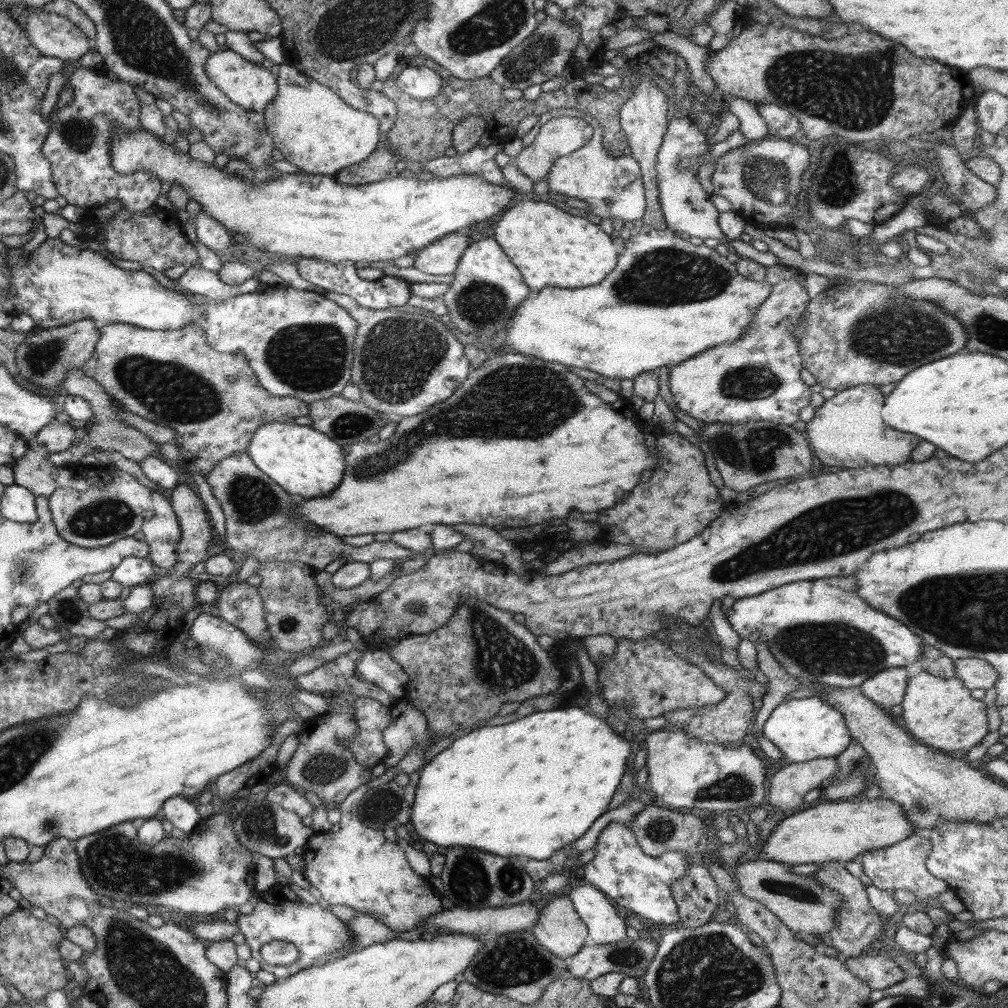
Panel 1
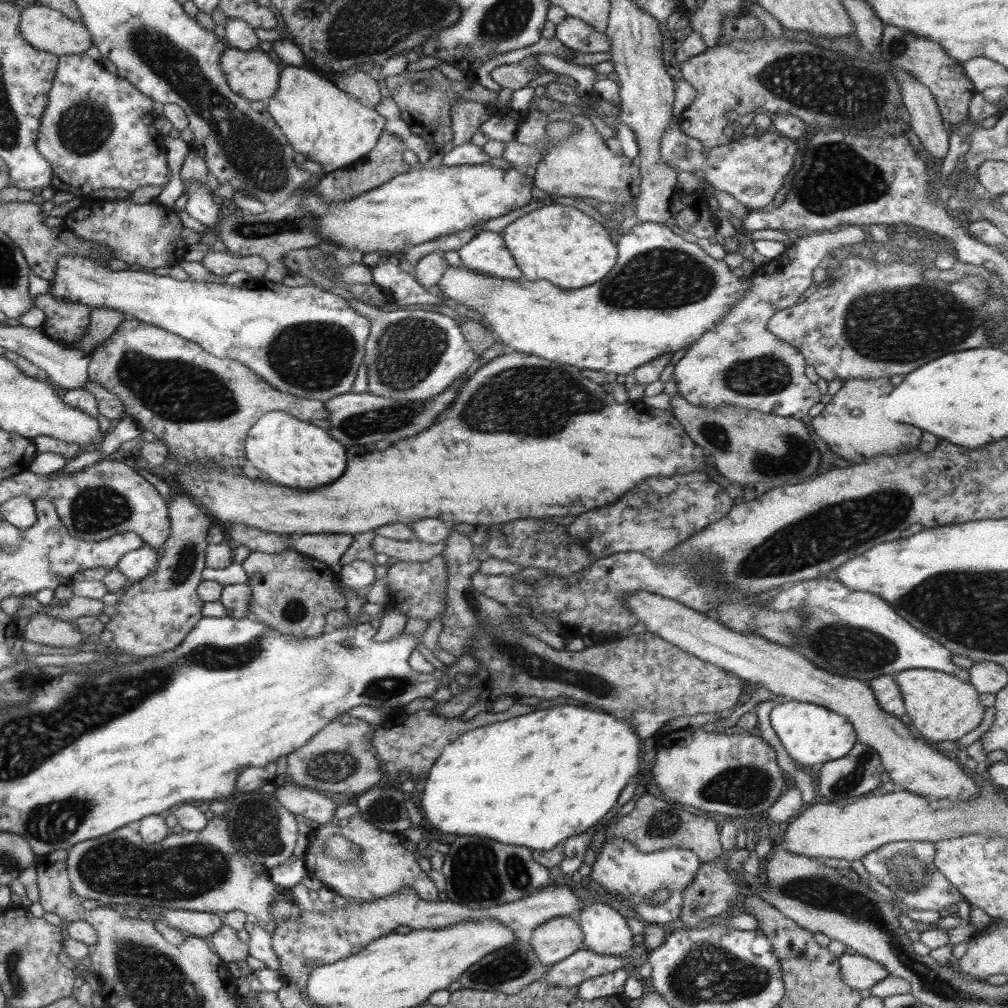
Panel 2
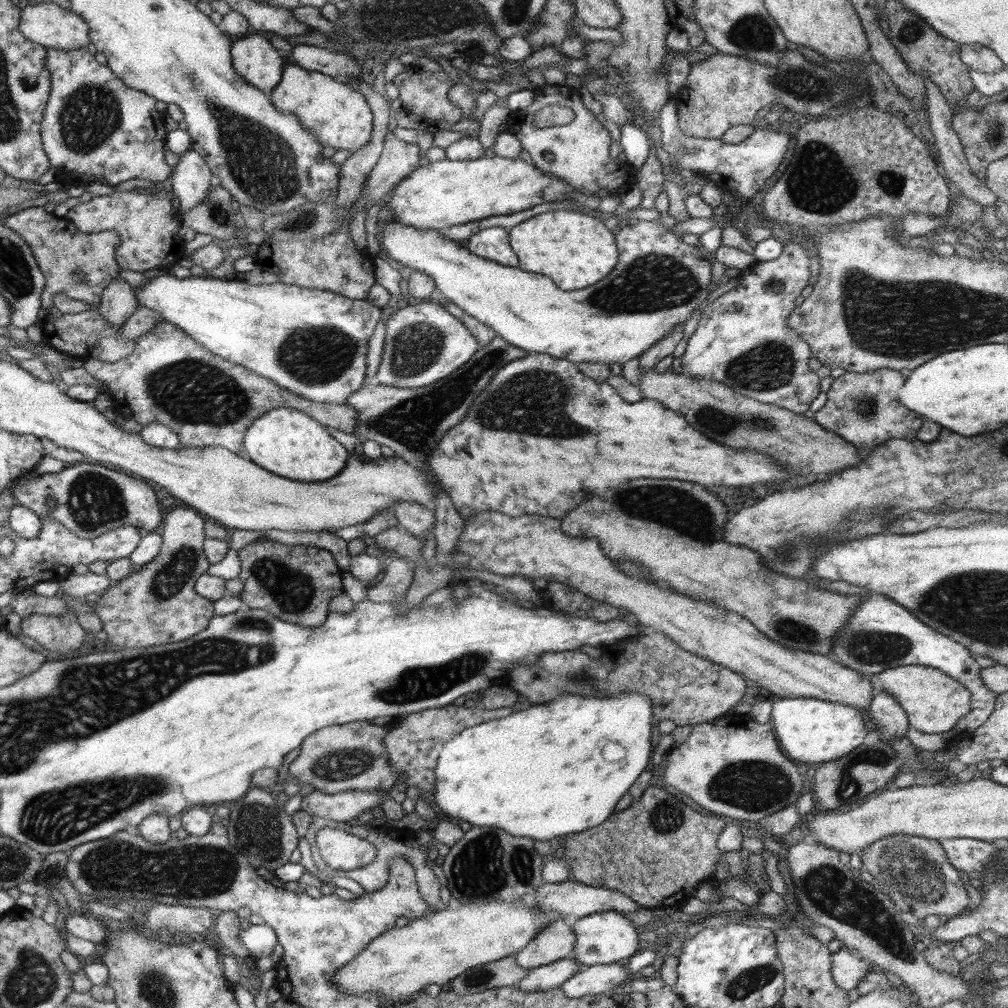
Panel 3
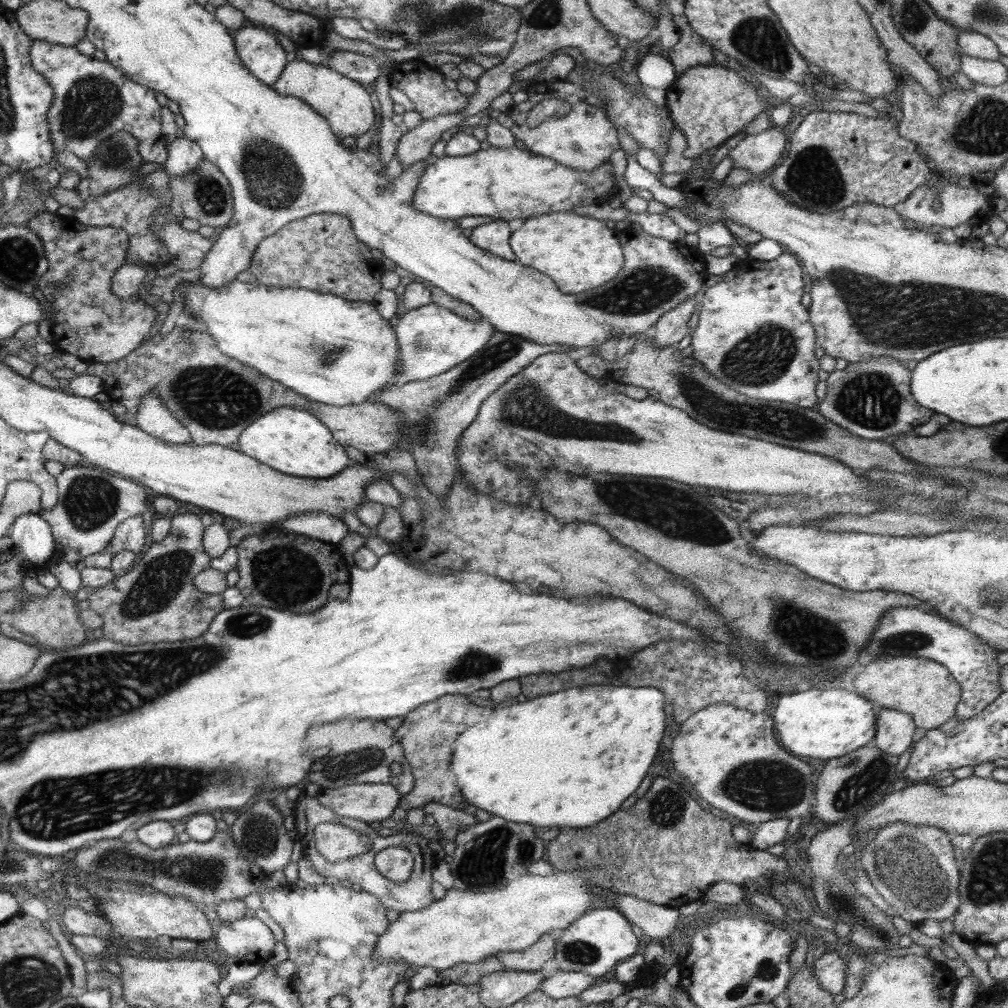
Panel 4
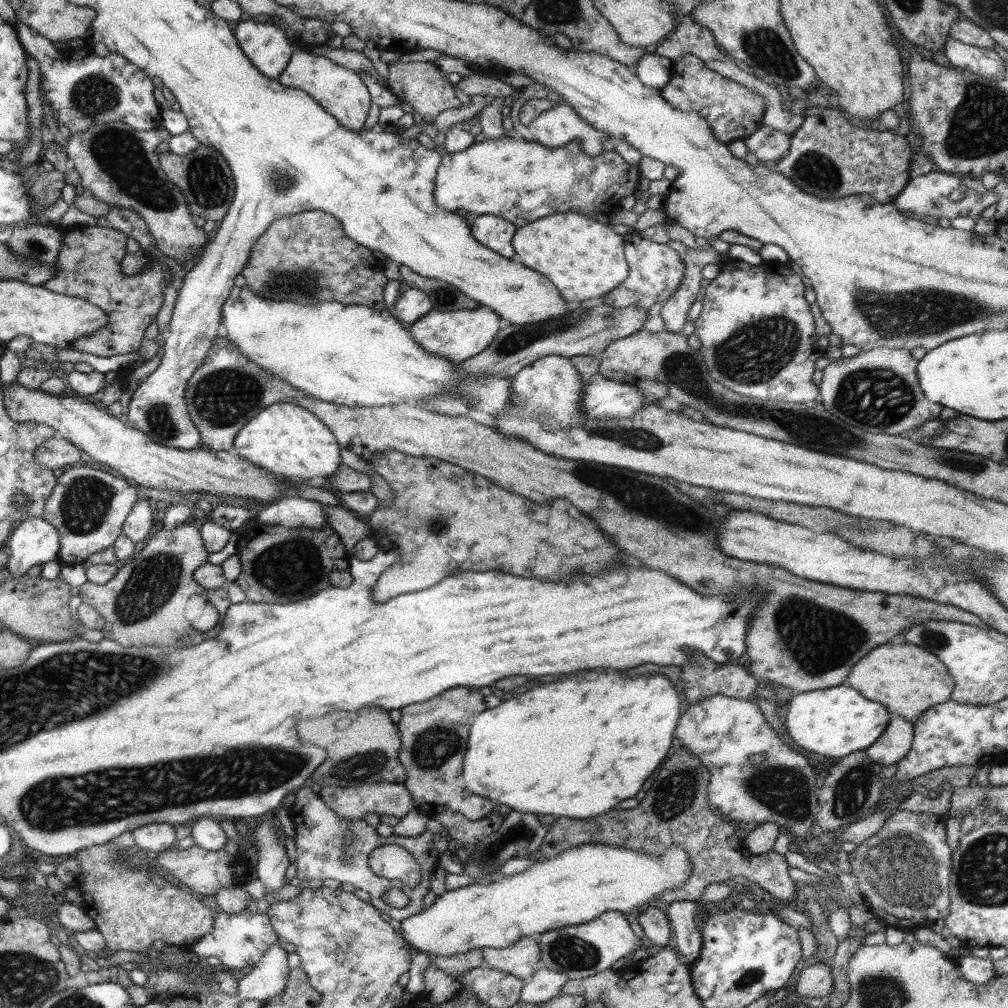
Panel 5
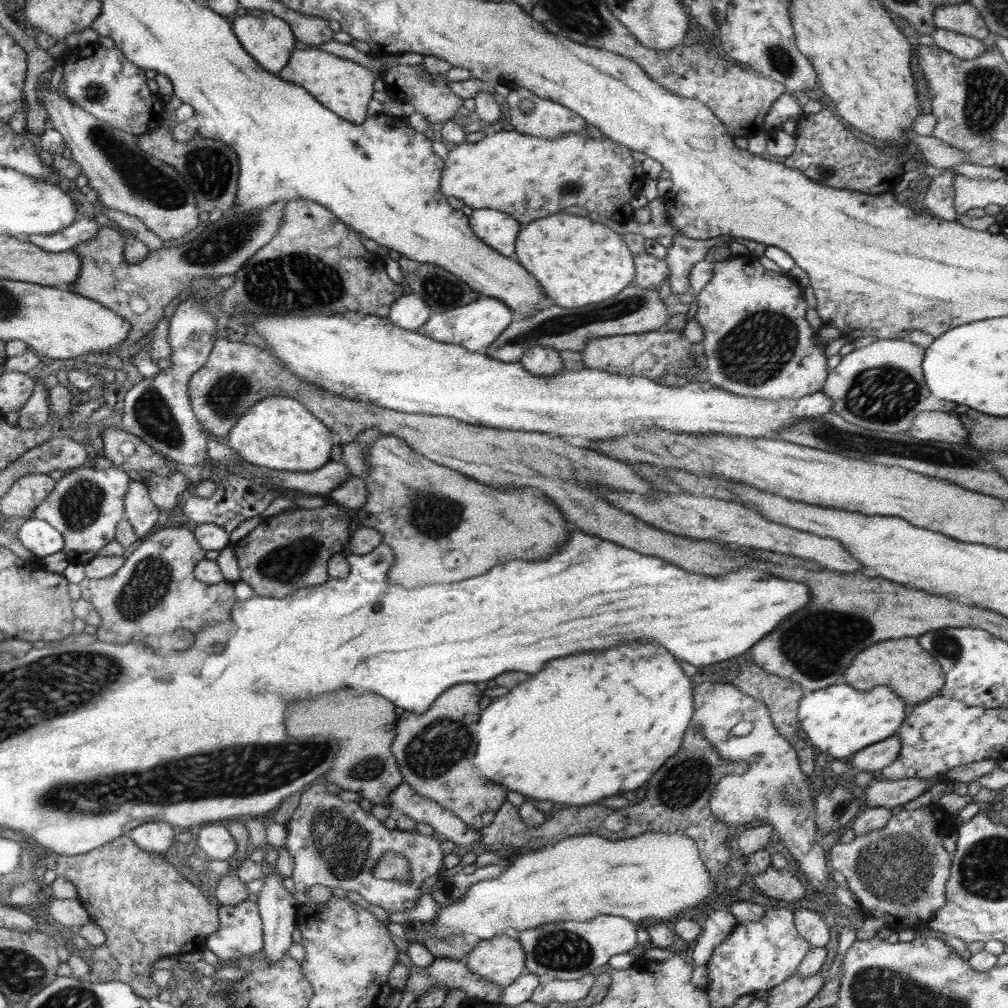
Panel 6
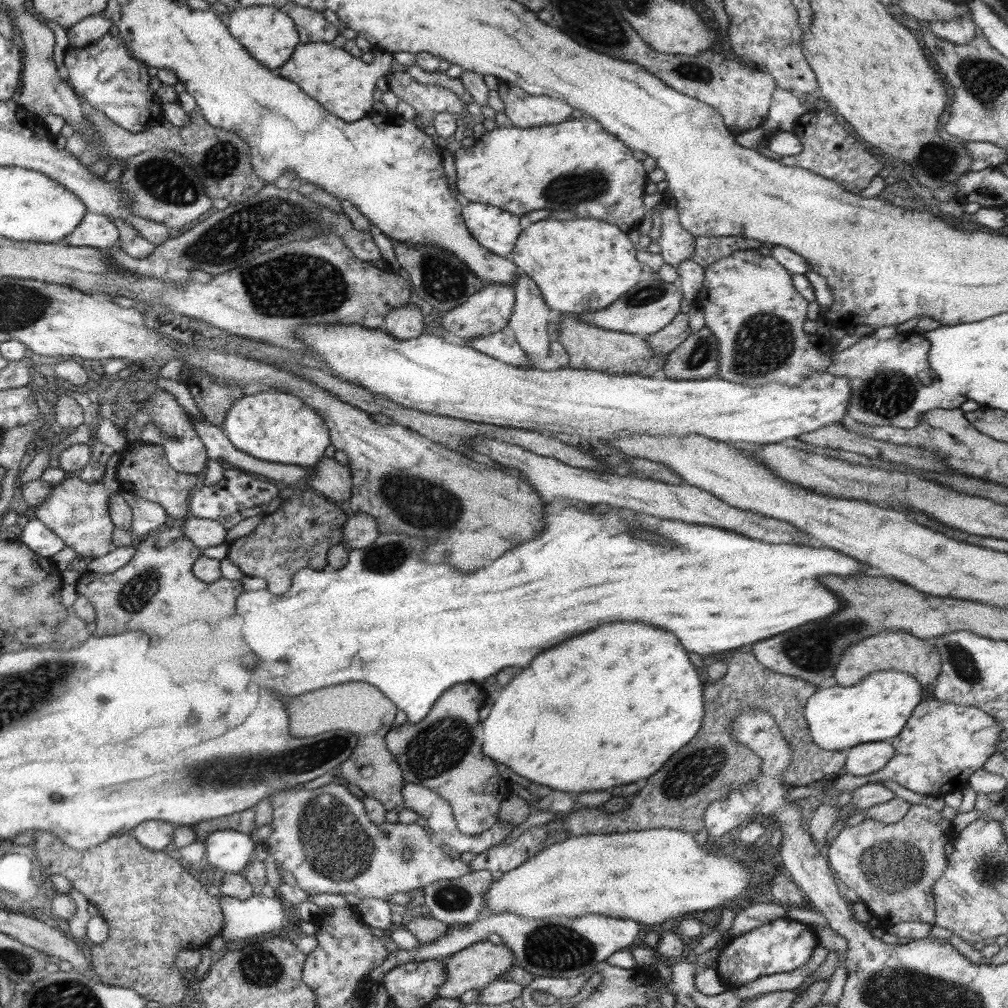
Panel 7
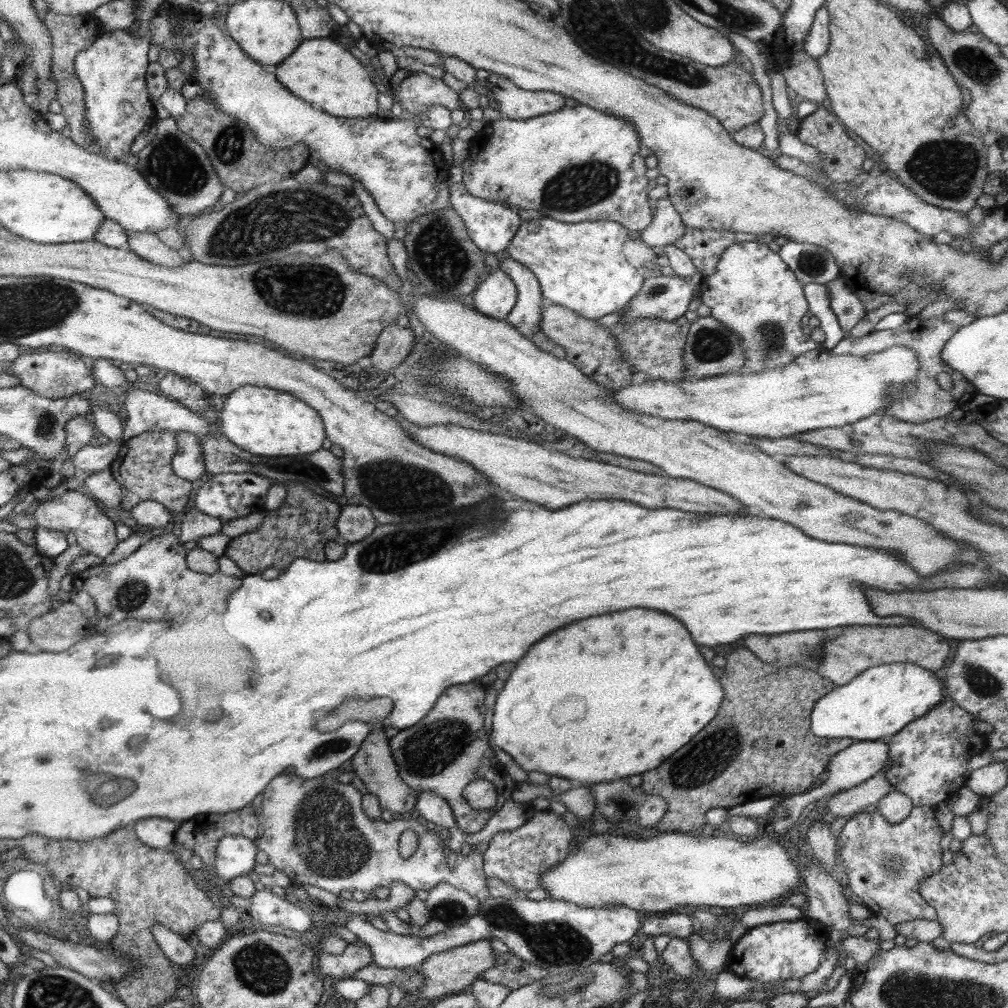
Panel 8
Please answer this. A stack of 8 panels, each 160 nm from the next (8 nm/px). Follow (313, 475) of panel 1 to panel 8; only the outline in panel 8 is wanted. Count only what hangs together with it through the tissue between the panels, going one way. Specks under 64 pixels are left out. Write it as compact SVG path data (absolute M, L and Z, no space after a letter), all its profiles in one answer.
M242 386L227 395L219 412L220 431L232 444L260 456L312 454L321 446L325 427L321 416L290 393L262 386Z

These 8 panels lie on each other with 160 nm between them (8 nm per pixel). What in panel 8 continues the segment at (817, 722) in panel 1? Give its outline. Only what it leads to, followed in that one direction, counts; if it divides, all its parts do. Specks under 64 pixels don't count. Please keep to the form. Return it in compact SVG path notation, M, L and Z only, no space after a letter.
M893 662L892 664L882 664L880 666L873 666L861 672L858 676L855 676L848 684L842 686L834 686L834 688L821 696L814 705L813 711L811 712L811 731L819 738L856 738L856 740L872 740L878 741L880 738L886 740L887 738L900 732L909 722L912 722L914 718L920 718L925 712L928 712L931 708L934 708L936 704L942 700L942 689L943 682L941 681L940 674L932 670L924 670L917 664L911 662Z

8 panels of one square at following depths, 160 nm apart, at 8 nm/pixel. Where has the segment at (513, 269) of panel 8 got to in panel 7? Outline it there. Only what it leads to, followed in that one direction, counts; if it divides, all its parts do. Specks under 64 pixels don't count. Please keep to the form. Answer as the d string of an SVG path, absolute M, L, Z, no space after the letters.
M522 270L519 271L519 277L515 280L514 290L514 311L508 320L507 329L513 333L524 353L528 355L528 359L532 363L541 365L548 360L548 348L553 339L550 324L554 313L548 309L537 284Z

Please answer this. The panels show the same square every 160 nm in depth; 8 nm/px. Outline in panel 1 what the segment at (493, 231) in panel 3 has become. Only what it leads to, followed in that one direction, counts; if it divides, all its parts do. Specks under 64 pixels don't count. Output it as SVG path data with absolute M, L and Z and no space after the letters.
M491 237L469 243L454 271L450 290L440 298L446 304L451 328L473 338L494 338L499 330L508 331L512 316L522 301L528 299L529 288L522 282L520 272L512 264L501 246Z

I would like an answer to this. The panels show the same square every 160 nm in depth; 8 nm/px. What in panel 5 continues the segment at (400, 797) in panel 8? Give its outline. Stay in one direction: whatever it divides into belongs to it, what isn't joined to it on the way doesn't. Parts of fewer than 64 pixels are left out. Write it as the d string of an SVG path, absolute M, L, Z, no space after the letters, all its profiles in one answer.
M365 706L354 712L332 712L312 720L300 720L296 724L300 742L317 745L326 750L328 756L320 767L312 773L314 783L323 787L358 788L364 784L392 782L404 784L406 772L398 758L401 747L399 728L390 719L390 713L381 706Z

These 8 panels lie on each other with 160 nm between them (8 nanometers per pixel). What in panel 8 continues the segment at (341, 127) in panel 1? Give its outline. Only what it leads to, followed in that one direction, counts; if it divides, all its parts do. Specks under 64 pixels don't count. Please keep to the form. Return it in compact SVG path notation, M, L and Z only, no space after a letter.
M335 37L304 39L288 58L276 66L275 77L292 95L308 101L332 116L375 118L378 112L378 90L364 65L344 49Z

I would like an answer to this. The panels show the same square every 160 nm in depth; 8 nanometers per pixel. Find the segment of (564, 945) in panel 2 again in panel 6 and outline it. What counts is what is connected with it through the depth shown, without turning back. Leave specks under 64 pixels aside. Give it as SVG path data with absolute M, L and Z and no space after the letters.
M508 935L482 940L471 950L464 964L478 976L504 988L527 971L522 943Z

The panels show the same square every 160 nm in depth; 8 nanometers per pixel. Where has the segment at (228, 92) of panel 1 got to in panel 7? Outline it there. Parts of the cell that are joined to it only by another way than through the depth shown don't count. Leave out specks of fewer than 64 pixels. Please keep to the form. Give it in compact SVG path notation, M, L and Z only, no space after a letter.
M275 6L240 7L230 12L228 32L250 53L271 71L280 68L295 51L301 40L293 20Z

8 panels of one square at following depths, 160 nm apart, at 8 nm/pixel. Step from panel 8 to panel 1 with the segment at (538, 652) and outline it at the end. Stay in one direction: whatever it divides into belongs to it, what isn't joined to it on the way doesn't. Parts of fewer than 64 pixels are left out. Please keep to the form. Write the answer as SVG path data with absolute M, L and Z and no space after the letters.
M565 705L560 709L552 709L535 712L524 718L512 721L512 724L502 726L486 726L478 728L470 734L454 740L446 750L441 751L426 763L420 771L420 780L416 788L416 798L412 804L412 812L409 826L426 843L444 846L468 846L468 848L480 848L484 852L490 852L498 856L518 856L532 860L546 860L558 850L570 847L576 839L580 839L591 829L592 824L608 811L609 804L620 784L624 770L627 770L626 762L632 762L630 756L632 745L629 740L622 740L614 729L606 723L606 719L596 718L581 707Z

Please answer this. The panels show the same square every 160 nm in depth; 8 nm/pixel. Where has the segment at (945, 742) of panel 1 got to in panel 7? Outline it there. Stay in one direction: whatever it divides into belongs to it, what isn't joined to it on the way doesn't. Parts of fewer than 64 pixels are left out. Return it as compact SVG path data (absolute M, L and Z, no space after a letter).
M897 630L870 635L854 644L851 644L840 657L834 678L838 685L843 687L854 686L871 672L877 670L899 670L913 676L922 686L932 684L941 671L940 653L926 639L916 638L909 632Z

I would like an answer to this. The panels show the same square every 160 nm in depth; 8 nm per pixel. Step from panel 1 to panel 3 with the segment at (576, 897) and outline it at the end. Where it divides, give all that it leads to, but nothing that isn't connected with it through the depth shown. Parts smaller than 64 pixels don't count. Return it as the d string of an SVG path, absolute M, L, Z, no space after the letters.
M613 911L594 912L576 922L573 928L576 937L575 949L570 957L578 961L579 968L582 968L582 970L592 965L609 965L620 960L627 960L639 951L638 931L632 926L627 916Z

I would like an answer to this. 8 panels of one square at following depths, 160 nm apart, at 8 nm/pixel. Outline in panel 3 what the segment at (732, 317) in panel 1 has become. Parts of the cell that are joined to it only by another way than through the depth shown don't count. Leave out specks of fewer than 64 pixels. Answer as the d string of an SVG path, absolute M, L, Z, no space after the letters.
M393 218L386 221L386 227L384 232L379 230L377 238L382 241L380 248L386 250L389 256L389 260L395 265L398 265L405 271L417 270L423 272L434 279L436 285L436 293L438 297L442 297L452 304L456 304L459 308L462 308L464 312L468 312L468 315L476 318L476 320L486 324L489 328L492 328L499 338L506 340L510 344L517 346L522 350L528 350L528 352L542 352L544 355L549 355L558 359L566 359L574 364L578 363L602 363L608 366L612 364L624 365L624 363L640 357L642 353L648 351L651 346L654 346L659 340L662 340L676 325L685 323L692 312L708 299L710 291L710 280L712 280L712 267L708 259L702 257L702 253L695 245L689 245L686 239L682 236L678 236L660 223L659 220L646 221L639 220L637 224L626 225L617 234L615 234L615 241L618 249L618 262L612 269L612 272L608 273L608 276L602 280L602 282L596 282L592 286L582 288L582 290L566 291L560 290L548 276L540 276L540 274L532 274L526 270L522 270L518 267L502 266L497 262L486 260L480 256L472 254L460 243L456 243L448 237L444 237L443 230L416 230L413 226L406 226L401 222L398 222Z

